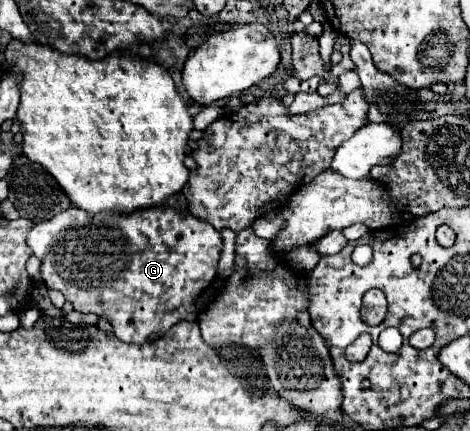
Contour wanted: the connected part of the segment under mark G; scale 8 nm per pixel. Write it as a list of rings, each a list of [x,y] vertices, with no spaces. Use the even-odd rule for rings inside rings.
[[[72,206],[36,224],[28,234],[28,244],[42,260],[42,278],[48,288],[60,290],[72,302],[74,310],[106,316],[120,340],[138,344],[148,342],[152,336],[164,336],[180,320],[196,320],[194,298],[214,280],[222,252],[218,230],[170,206],[130,212],[130,216],[90,216]]]

